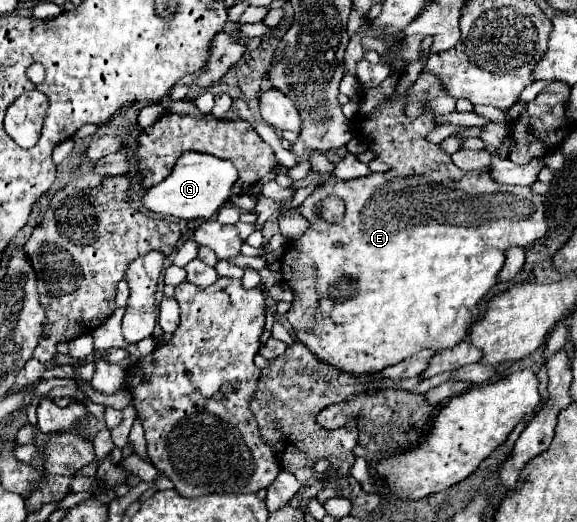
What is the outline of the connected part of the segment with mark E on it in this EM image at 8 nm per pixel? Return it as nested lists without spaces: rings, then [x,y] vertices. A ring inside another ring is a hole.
[[[391,60],[391,74],[375,88],[363,88],[361,100],[359,100],[359,120],[361,120],[361,128],[359,132],[363,134],[367,148],[375,154],[377,162],[385,162],[389,164],[387,172],[373,172],[365,178],[355,178],[355,180],[329,180],[323,186],[319,186],[297,210],[299,214],[303,214],[309,220],[309,230],[295,240],[289,248],[287,254],[283,254],[281,258],[281,274],[287,280],[287,284],[293,288],[293,292],[299,296],[291,310],[287,312],[287,318],[291,322],[291,326],[295,328],[295,334],[299,338],[299,342],[303,342],[321,362],[327,362],[343,372],[349,374],[375,374],[381,372],[383,368],[397,364],[409,356],[413,356],[415,352],[423,350],[423,348],[433,348],[433,350],[447,350],[453,348],[455,344],[463,342],[469,334],[471,324],[475,322],[475,314],[473,310],[477,310],[477,304],[483,300],[483,296],[495,286],[497,282],[497,274],[503,268],[505,262],[505,252],[513,246],[519,248],[527,248],[531,246],[535,240],[543,238],[547,232],[547,224],[545,224],[545,196],[541,194],[533,194],[531,186],[511,186],[511,184],[501,184],[493,178],[491,172],[463,172],[459,170],[453,162],[451,156],[439,146],[439,144],[431,144],[427,140],[427,134],[437,126],[433,112],[429,112],[429,108],[425,108],[421,112],[421,116],[411,118],[405,112],[405,104],[409,98],[409,88],[405,92],[397,92],[399,82],[405,76],[405,62],[403,60]],[[327,196],[339,196],[345,202],[345,216],[343,222],[339,224],[331,224],[327,220],[323,220],[319,216],[319,202]]]

